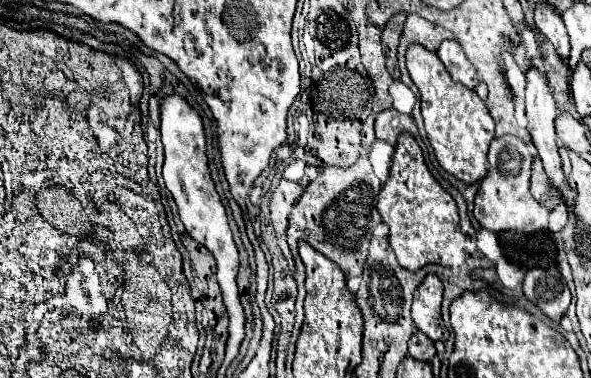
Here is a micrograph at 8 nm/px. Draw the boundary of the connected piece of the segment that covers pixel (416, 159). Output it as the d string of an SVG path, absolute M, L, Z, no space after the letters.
M402 133L398 137L396 151L392 155L390 177L380 189L378 211L382 221L390 227L388 239L398 263L404 269L418 271L428 263L438 263L442 267L456 267L464 263L464 235L460 231L456 203L428 171L422 149L410 133Z

